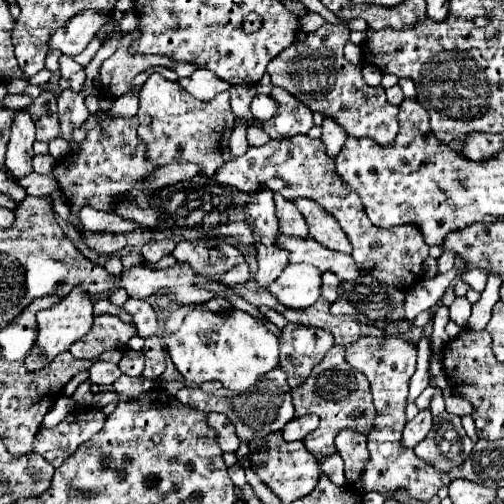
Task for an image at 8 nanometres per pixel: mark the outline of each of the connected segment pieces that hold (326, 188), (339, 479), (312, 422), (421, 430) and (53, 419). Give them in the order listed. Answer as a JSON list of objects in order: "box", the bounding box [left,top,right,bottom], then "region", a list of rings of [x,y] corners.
[{"box":[216,135,428,289],"region":[[[294,135],[292,139],[272,139],[262,147],[250,147],[242,157],[226,163],[216,173],[218,183],[232,185],[240,191],[256,191],[258,187],[268,187],[286,199],[308,197],[322,205],[348,235],[354,251],[352,259],[362,267],[362,263],[374,259],[374,271],[370,271],[378,281],[398,289],[410,289],[424,275],[424,259],[428,257],[428,245],[422,239],[418,227],[402,225],[400,229],[382,229],[370,223],[362,201],[356,191],[348,189],[346,183],[336,173],[334,159],[326,155],[326,145],[322,139],[312,139],[308,135]]]},{"box":[320,455,348,487],"region":[[[332,455],[326,461],[322,461],[320,463],[320,469],[322,469],[324,475],[330,477],[332,483],[338,483],[338,487],[342,487],[342,485],[348,483],[346,481],[346,475],[344,475],[344,463],[342,463],[340,455]]]},{"box":[282,415,320,441],"region":[[[306,415],[306,417],[298,417],[298,419],[292,419],[284,429],[282,429],[282,435],[286,441],[302,441],[308,433],[312,433],[316,427],[318,427],[320,419],[318,415]]]},{"box":[402,409,432,449],"region":[[[428,409],[420,411],[412,421],[406,423],[404,435],[402,435],[402,445],[406,449],[414,449],[428,435],[430,427],[432,427],[432,413]]]},{"box":[40,395,74,429],"region":[[[60,395],[56,399],[56,405],[50,407],[50,411],[46,413],[46,417],[40,423],[40,427],[46,427],[46,429],[56,427],[58,423],[62,423],[62,419],[66,419],[66,415],[72,411],[72,407],[74,407],[74,401],[70,397],[66,397],[66,395]]]}]

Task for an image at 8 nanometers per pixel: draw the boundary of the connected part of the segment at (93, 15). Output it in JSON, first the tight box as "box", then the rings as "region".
{"box":[48,11,110,55],"region":[[[84,11],[80,15],[76,15],[74,19],[70,19],[62,29],[54,31],[54,35],[50,35],[48,47],[50,49],[58,49],[64,55],[76,55],[82,53],[84,47],[92,41],[92,37],[96,35],[96,31],[108,21],[110,17],[98,11]]]}

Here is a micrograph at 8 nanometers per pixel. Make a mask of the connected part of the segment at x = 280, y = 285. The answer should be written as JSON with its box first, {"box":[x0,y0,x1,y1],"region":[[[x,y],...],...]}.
{"box":[270,263,320,309],"region":[[[290,263],[278,279],[270,283],[270,293],[290,309],[304,309],[320,297],[320,271],[306,263]]]}

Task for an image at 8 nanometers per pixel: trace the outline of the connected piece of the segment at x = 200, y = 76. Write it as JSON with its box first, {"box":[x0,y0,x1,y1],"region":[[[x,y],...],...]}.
{"box":[178,69,230,99],"region":[[[196,69],[194,75],[190,77],[180,78],[178,83],[196,99],[212,99],[216,97],[220,91],[230,89],[230,83],[218,79],[212,71],[208,69]]]}

